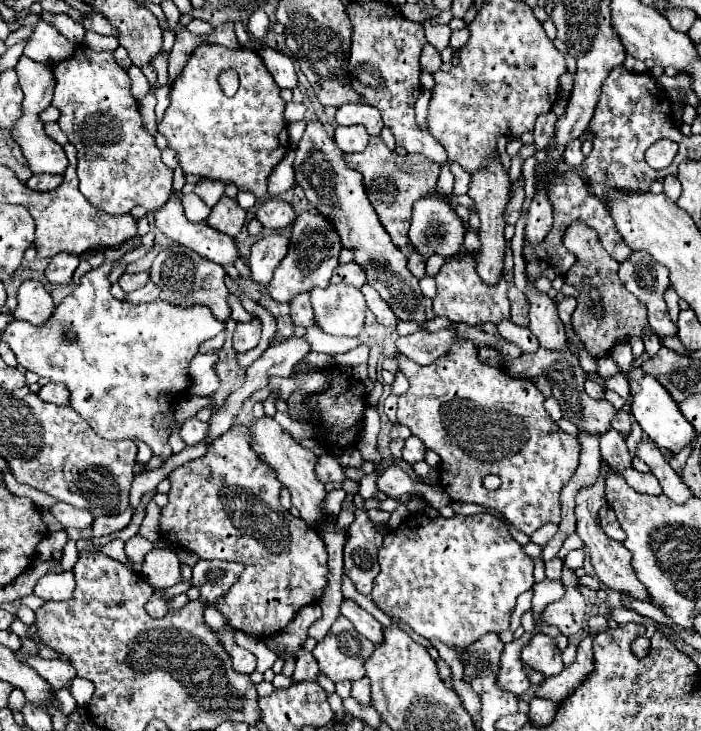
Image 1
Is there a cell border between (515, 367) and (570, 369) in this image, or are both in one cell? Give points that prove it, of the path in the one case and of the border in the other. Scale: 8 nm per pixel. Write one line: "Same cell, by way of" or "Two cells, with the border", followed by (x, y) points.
Same cell, by way of (568, 368)

